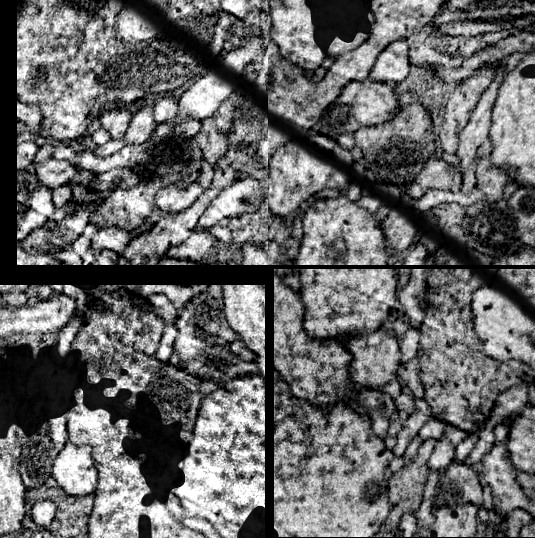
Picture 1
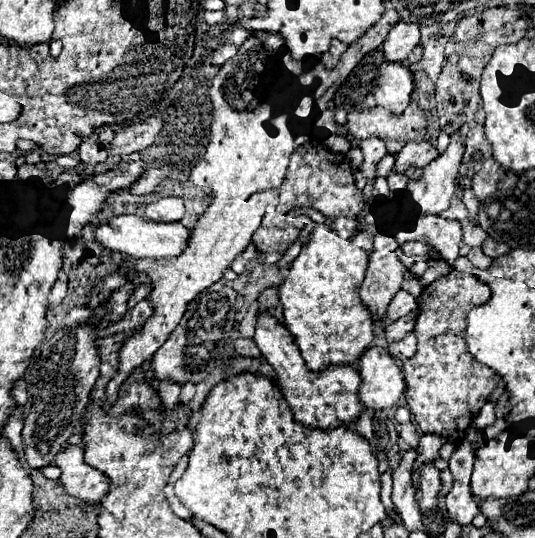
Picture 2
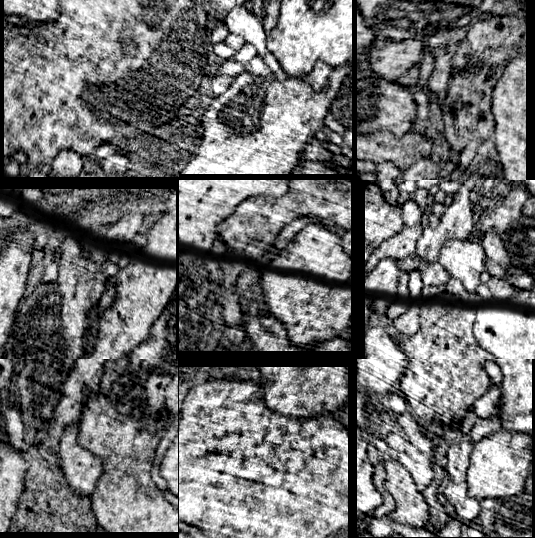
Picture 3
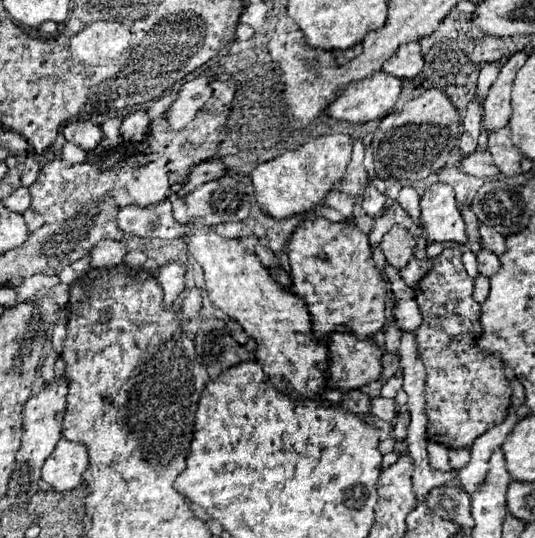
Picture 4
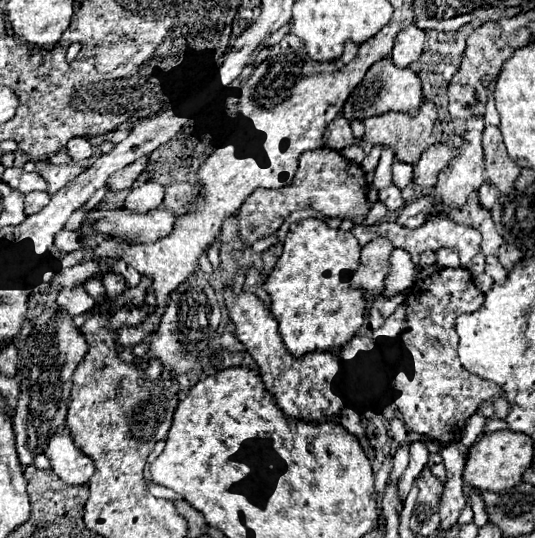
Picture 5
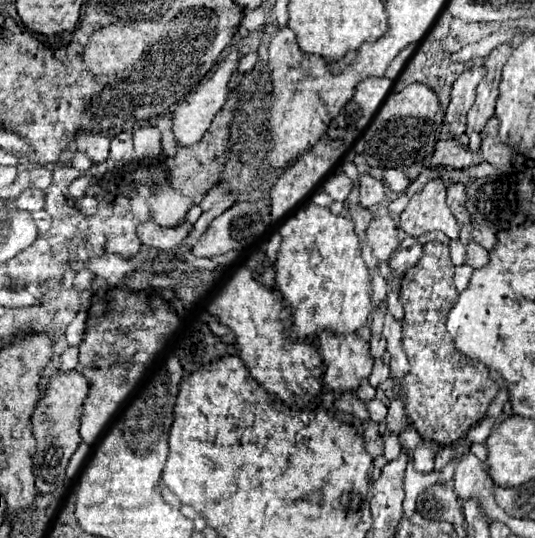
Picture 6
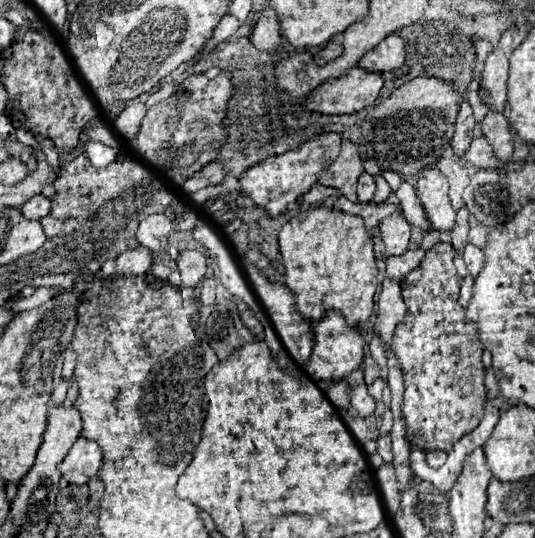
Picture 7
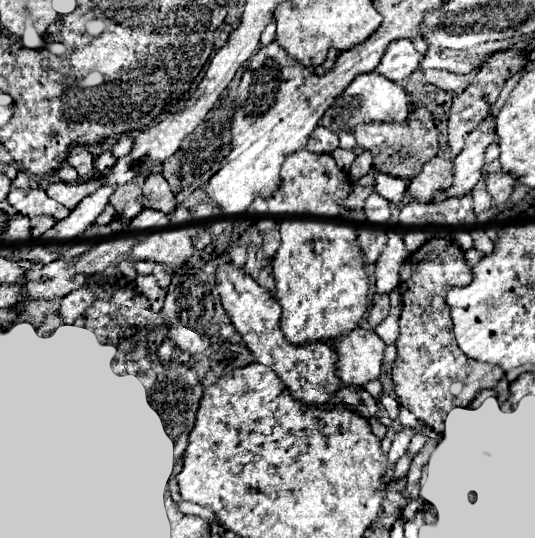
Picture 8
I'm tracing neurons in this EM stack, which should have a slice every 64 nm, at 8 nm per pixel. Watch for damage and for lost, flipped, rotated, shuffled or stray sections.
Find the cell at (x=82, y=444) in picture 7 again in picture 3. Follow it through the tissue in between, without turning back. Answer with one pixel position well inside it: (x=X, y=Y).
(x=83, y=472)

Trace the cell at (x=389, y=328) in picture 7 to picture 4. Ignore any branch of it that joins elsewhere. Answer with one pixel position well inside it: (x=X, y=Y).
(x=408, y=316)

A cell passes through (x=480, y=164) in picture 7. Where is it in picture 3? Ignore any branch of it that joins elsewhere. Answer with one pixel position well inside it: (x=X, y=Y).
(x=426, y=170)

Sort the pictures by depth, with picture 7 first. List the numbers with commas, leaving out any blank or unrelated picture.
7, 4, 6, 1, 8, 5, 2, 3

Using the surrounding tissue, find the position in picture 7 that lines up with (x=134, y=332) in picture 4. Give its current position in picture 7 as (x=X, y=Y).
(x=147, y=345)

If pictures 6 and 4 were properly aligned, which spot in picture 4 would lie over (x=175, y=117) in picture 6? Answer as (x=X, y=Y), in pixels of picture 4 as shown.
(x=160, y=107)

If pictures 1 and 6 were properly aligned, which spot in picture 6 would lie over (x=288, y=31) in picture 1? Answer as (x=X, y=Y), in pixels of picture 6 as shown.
(x=307, y=22)

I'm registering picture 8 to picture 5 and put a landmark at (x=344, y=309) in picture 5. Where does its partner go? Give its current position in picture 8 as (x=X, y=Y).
(x=343, y=300)

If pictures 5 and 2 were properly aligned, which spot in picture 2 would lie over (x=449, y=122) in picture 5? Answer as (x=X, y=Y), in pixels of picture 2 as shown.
(x=436, y=119)

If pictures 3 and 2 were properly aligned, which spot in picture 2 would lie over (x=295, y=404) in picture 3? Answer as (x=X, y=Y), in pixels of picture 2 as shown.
(x=314, y=415)

